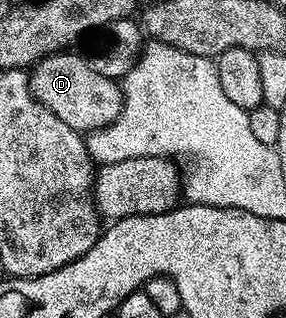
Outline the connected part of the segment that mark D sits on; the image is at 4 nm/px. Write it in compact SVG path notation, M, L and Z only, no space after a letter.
M77 51L54 53L38 61L31 70L29 88L51 115L59 115L67 127L82 135L107 127L121 113L120 84L107 75L99 75L99 71L92 69L88 60L82 54L80 57Z

